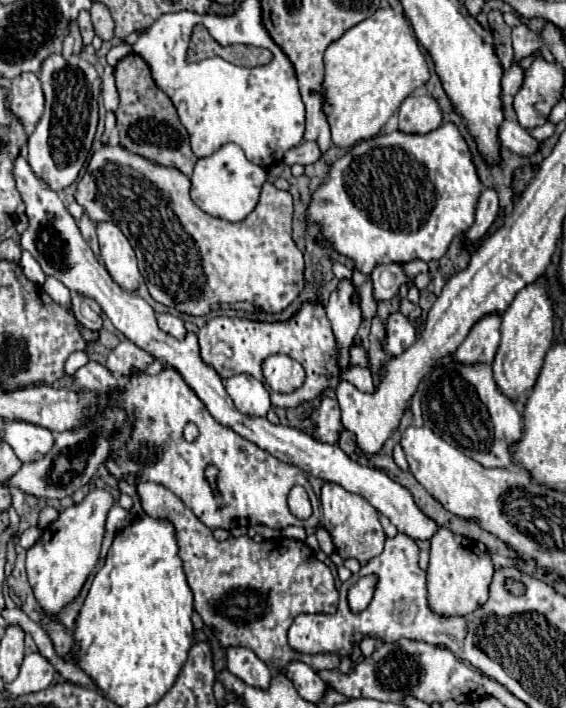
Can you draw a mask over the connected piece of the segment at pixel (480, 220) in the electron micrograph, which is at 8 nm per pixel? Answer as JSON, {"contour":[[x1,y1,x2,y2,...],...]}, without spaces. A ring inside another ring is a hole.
{"contour":[[484,188,484,192,480,194,480,200,478,200,478,206,476,206,476,220,470,226,470,230,466,232,466,238,474,246,478,246,480,238,486,234,490,224,496,220,498,210,500,210,500,204,498,204,496,188]]}

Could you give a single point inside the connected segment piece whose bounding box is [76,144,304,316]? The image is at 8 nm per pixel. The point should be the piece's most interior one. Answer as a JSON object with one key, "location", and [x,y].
{"location":[192,262]}

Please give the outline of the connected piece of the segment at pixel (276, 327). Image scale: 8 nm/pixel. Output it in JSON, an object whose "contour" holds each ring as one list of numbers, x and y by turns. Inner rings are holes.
{"contour":[[304,302,300,310,286,322,258,322,246,318,216,316,198,330,198,340,200,340,200,354,204,362,210,364,220,374,220,378,250,374,256,380,264,382,260,366,262,360,266,360,270,354,288,354,294,360,300,360,300,364,306,370,304,386,294,390,292,394,280,394,270,390,272,406,278,408,296,408,308,400,314,400,328,388,334,390,338,384,338,376,340,376,340,368,336,364,338,348,322,302]]}

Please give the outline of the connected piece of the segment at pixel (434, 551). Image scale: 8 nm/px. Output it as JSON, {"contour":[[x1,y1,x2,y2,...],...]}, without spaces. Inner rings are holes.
{"contour":[[438,528,438,532,434,534,430,548,430,566,426,574,428,574,428,606,438,616,466,616,488,600,488,588,492,582,494,564,490,560,490,554,480,552,474,544,476,544,474,540,464,538,460,534,452,534,448,528]]}

